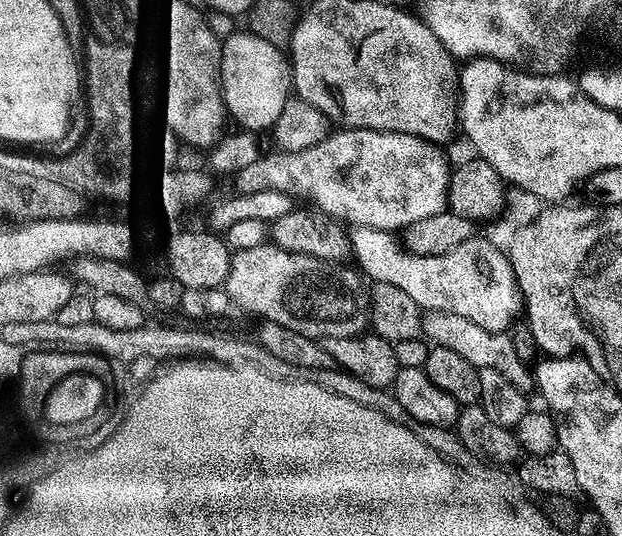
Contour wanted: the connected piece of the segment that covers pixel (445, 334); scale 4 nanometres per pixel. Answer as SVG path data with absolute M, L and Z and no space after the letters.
M428 312L424 318L423 332L426 340L432 346L455 351L479 370L487 367L496 368L509 384L512 384L523 394L530 394L535 389L534 372L529 368L529 365L527 369L526 363L519 358L519 349L510 341L510 336L507 333L485 331L485 327L477 327L477 323L472 323L470 319L465 319L462 315L432 312Z

